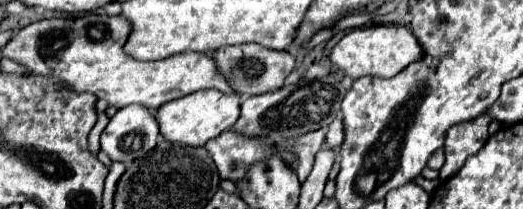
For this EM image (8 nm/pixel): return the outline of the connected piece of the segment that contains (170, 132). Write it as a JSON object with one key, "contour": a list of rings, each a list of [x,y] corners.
{"contour":[[[205,89],[199,93],[185,95],[183,99],[169,101],[157,109],[157,123],[161,129],[161,135],[169,141],[181,143],[181,145],[191,145],[191,147],[201,147],[209,139],[215,139],[223,131],[229,131],[231,125],[239,119],[239,107],[241,107],[241,95],[237,93],[223,93],[215,89]]]}

